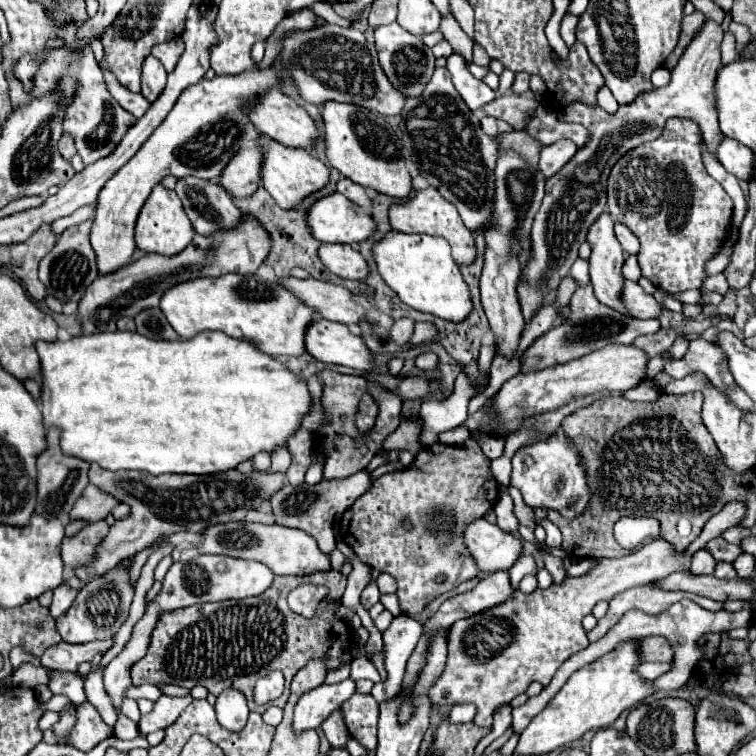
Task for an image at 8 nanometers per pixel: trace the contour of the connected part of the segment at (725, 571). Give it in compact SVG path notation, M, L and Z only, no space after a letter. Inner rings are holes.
M719 562L717 568L715 568L715 576L717 578L733 578L733 580L739 578L735 568L733 568L733 564L729 564L729 562Z

